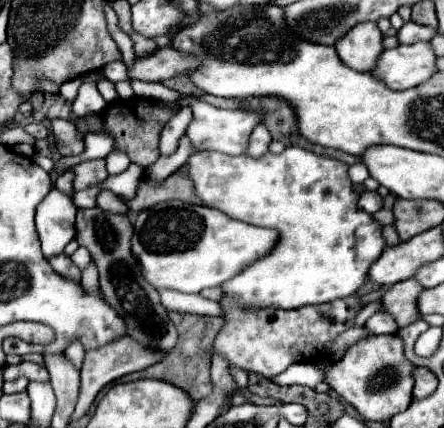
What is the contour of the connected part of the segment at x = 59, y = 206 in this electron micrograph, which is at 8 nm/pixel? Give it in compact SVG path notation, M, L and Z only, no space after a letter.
M51 189L37 207L35 225L45 259L61 255L65 245L75 237L75 211L77 207L71 197L59 193L57 189Z

